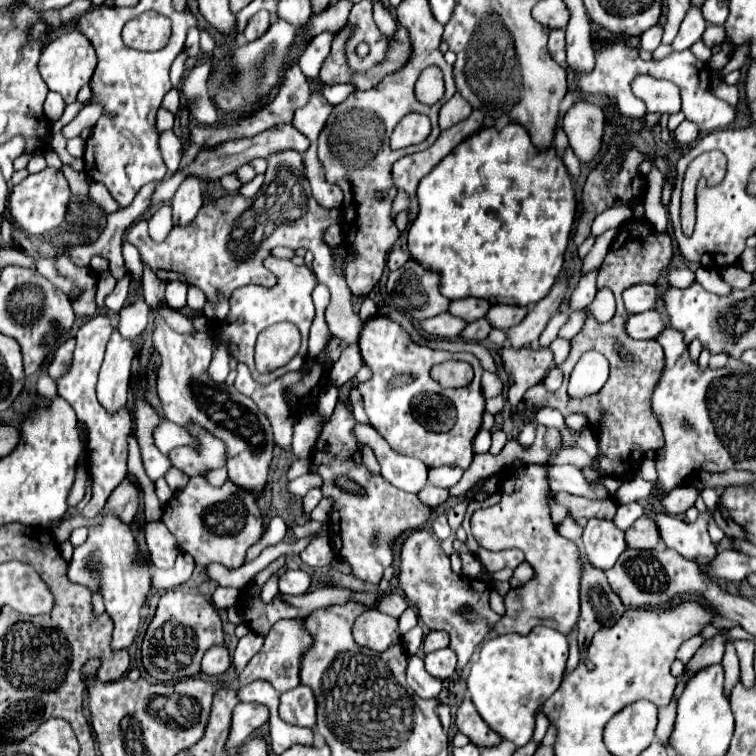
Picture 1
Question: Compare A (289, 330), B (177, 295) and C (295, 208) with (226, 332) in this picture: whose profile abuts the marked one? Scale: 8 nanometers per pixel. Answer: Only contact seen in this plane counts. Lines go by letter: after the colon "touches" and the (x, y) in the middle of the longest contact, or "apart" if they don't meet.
A: touches (291, 357)
B: apart
C: touches (259, 284)

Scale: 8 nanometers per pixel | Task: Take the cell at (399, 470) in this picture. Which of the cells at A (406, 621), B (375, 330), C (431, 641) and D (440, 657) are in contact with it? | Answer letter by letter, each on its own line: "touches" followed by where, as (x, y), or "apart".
A: apart
B: touches (394, 450)
C: apart
D: apart

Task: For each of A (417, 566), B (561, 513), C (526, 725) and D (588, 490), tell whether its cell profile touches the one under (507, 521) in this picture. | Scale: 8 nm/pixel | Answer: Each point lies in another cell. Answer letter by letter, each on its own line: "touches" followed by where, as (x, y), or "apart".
A: touches (493, 625)
B: touches (549, 509)
C: touches (531, 629)
D: touches (546, 477)

